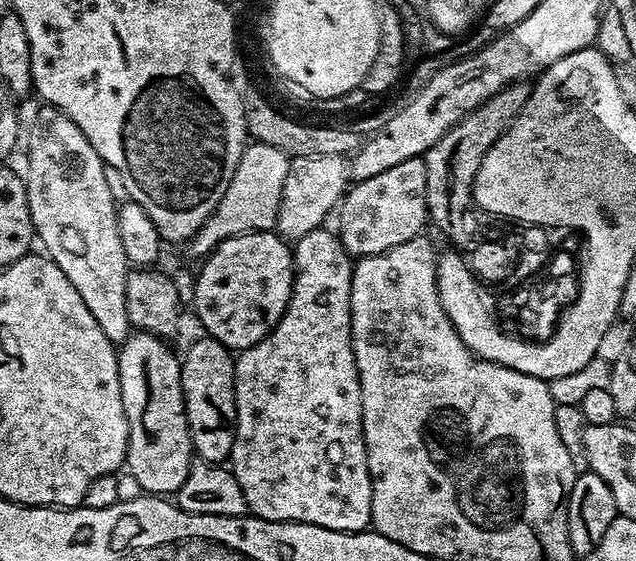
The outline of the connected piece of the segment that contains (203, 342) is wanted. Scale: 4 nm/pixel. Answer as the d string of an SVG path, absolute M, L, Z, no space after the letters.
M202 336L186 350L182 363L182 391L186 405L186 423L190 429L190 445L201 461L225 463L234 447L234 427L238 409L234 399L235 355L214 338Z

